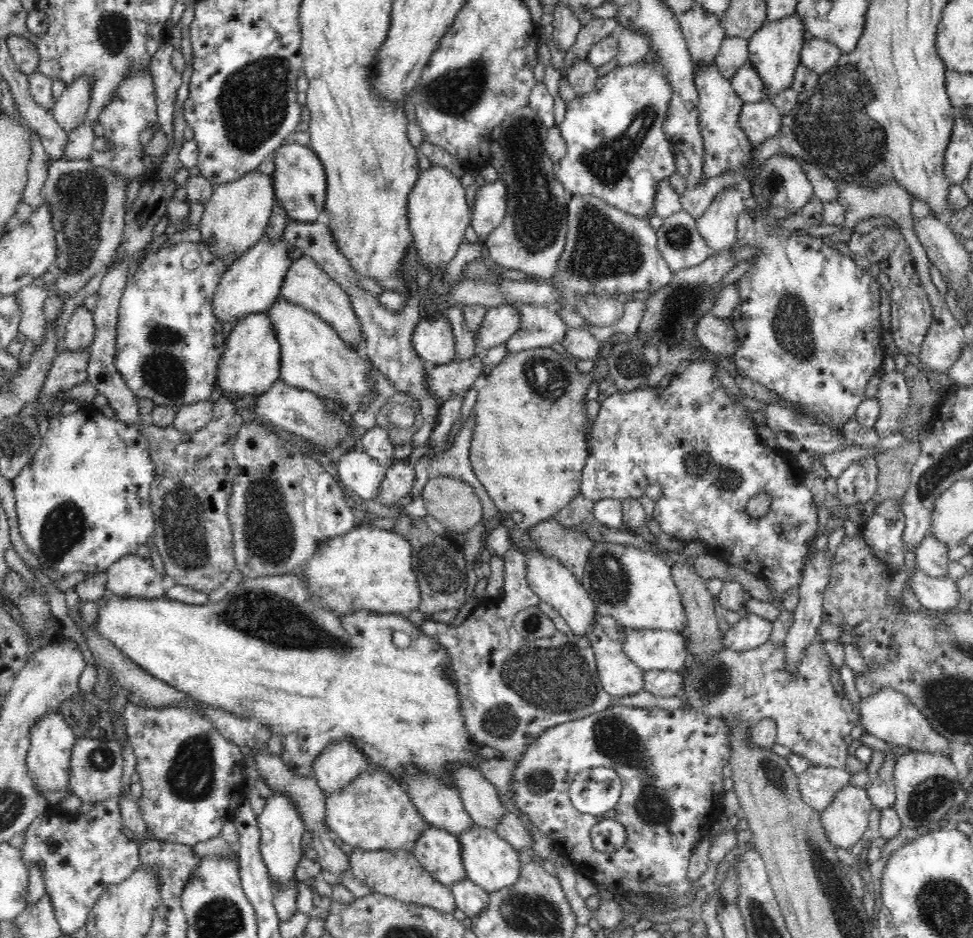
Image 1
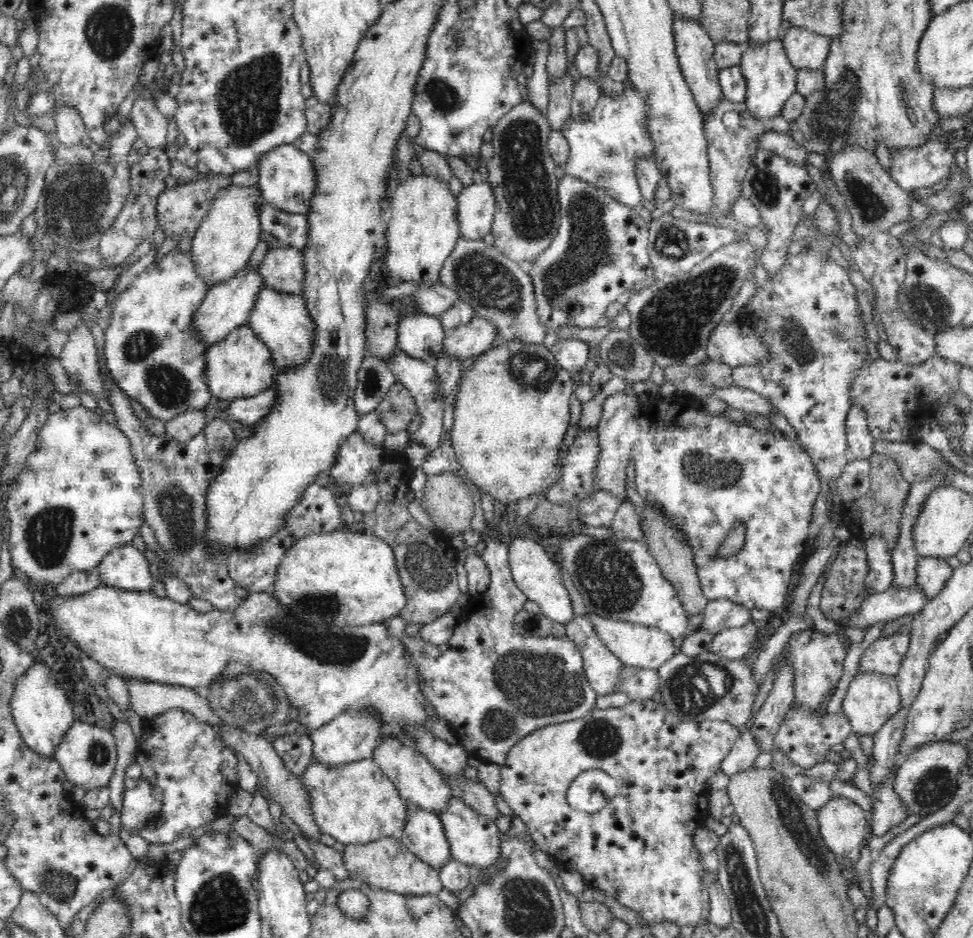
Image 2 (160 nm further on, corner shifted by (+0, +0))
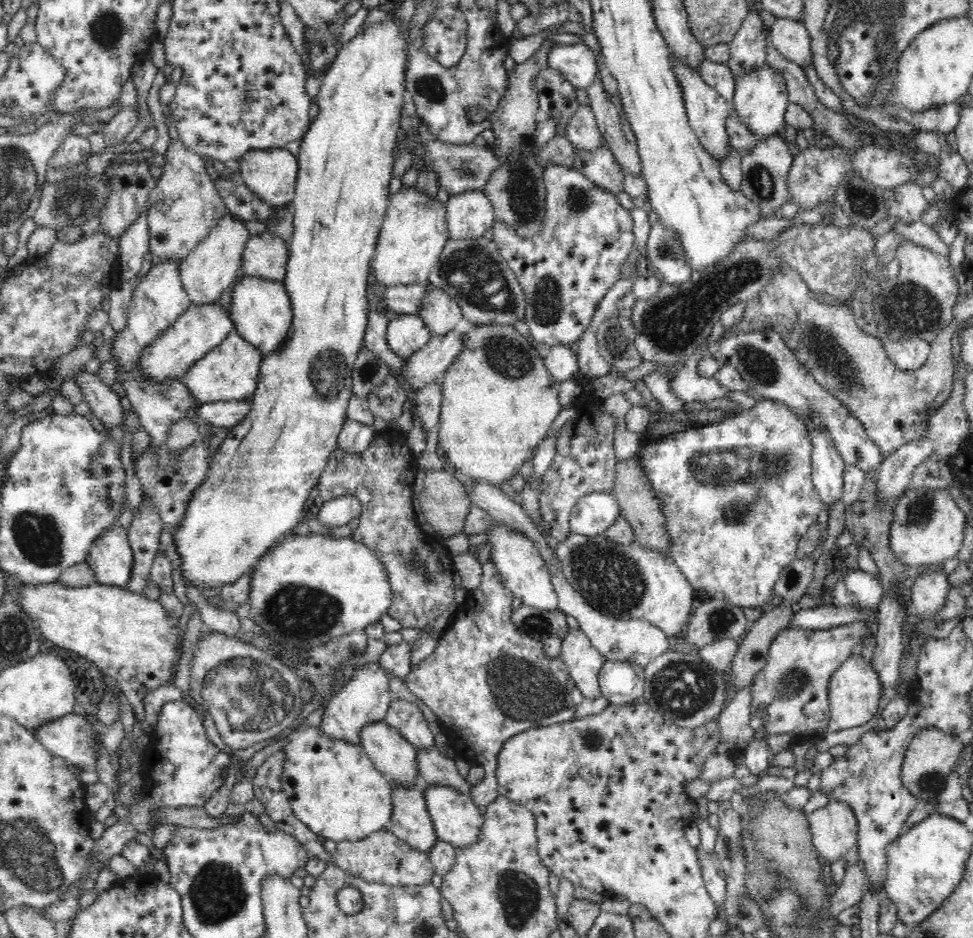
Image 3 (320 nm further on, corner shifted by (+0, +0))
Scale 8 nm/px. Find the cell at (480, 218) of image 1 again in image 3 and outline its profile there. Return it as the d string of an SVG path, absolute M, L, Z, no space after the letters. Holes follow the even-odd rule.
M468 190L451 195L445 207L449 238L452 240L483 237L496 221L494 207L484 191Z

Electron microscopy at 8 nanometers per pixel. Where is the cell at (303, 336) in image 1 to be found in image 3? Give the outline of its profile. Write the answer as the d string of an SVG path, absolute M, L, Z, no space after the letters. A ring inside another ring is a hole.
M244 275L234 286L230 318L238 335L252 344L263 355L269 355L275 348L282 346L292 328L293 311L286 286L282 282Z

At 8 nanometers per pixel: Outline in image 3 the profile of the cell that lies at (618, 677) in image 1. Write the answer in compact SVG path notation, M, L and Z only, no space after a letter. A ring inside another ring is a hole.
M571 629L568 632L566 638L563 638L559 656L568 667L570 678L574 679L583 697L598 698L601 695L598 673L606 660L598 649L591 645L591 640L582 629Z

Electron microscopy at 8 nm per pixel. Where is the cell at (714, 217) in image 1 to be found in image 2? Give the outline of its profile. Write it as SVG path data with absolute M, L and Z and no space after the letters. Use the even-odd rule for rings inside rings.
M726 97L719 100L719 103L703 117L703 131L707 142L707 153L709 158L709 171L712 188L714 191L714 216L728 216L731 214L735 200L743 194L742 183L747 176L750 162L755 157L754 153L761 148L758 146L759 138L764 131L776 131L776 133L786 134L790 130L791 122L782 116L774 116L770 120L760 122L747 112L745 102L735 103ZM726 112L738 112L741 127L737 131L731 131L722 123L722 116Z

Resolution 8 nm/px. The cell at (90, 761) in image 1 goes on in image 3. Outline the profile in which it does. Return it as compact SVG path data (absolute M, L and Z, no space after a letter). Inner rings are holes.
M73 712L37 726L33 735L53 756L66 760L81 772L96 770L105 749L91 723Z

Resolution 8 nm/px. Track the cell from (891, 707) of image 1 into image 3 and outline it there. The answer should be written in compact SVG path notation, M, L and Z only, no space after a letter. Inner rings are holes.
M859 652L852 653L830 677L828 687L829 723L827 732L838 732L872 720L874 714L878 714L878 702L887 695L881 687L877 672L874 667L862 657Z

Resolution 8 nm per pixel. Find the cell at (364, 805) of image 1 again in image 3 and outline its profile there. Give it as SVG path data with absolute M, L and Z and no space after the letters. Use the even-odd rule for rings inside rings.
M296 723L282 734L286 738L282 789L298 820L316 835L336 842L354 842L388 828L394 810L392 785L374 767L362 746L333 740L320 725Z

